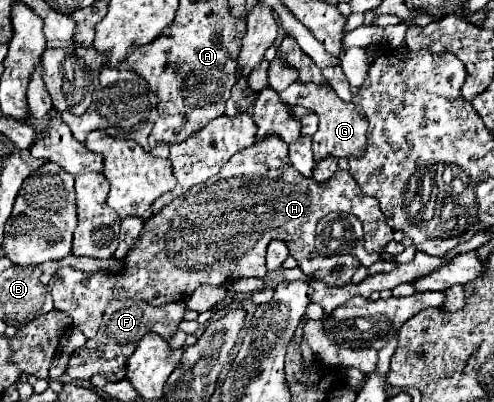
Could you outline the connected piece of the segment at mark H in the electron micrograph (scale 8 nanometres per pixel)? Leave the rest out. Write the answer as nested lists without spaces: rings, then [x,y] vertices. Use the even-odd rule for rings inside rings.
[[[267,138],[265,142],[257,142],[255,146],[249,146],[249,150],[241,150],[229,162],[221,168],[221,172],[209,182],[203,182],[201,186],[193,186],[193,190],[181,194],[171,204],[163,206],[161,212],[153,214],[141,232],[141,238],[133,250],[129,250],[125,262],[125,274],[113,276],[113,274],[85,274],[75,268],[59,268],[51,282],[51,296],[55,302],[55,308],[63,314],[69,314],[73,318],[73,326],[79,328],[87,338],[95,338],[97,330],[101,328],[101,318],[105,314],[105,308],[115,298],[131,298],[139,302],[147,302],[151,306],[163,306],[171,302],[183,302],[183,296],[191,296],[195,288],[201,284],[225,284],[243,276],[255,276],[265,278],[265,248],[273,238],[285,240],[291,256],[299,262],[299,268],[309,274],[317,276],[323,282],[333,282],[333,278],[339,278],[339,284],[345,284],[351,280],[351,276],[357,270],[357,260],[349,256],[319,256],[315,252],[315,226],[317,222],[329,214],[329,212],[345,212],[353,214],[365,230],[365,248],[369,252],[379,252],[385,248],[389,240],[393,240],[393,230],[387,226],[377,198],[363,196],[359,184],[353,180],[353,176],[345,170],[337,170],[335,176],[325,182],[317,184],[311,178],[301,176],[293,166],[287,162],[287,146],[281,142],[281,138]],[[335,268],[341,268],[343,274],[331,274]]]

